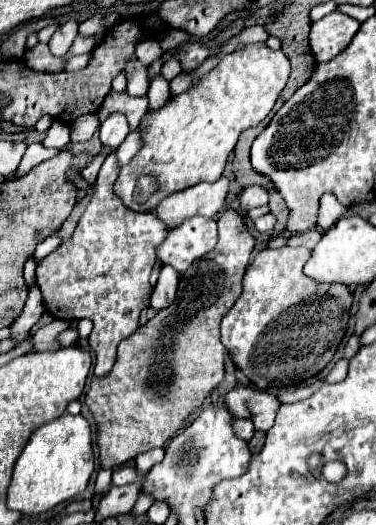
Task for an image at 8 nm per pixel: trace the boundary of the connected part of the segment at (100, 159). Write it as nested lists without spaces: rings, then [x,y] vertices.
[[[98,154],[95,156],[93,161],[81,171],[80,175],[83,176],[83,178],[88,181],[89,184],[94,184],[105,159],[105,155]]]

